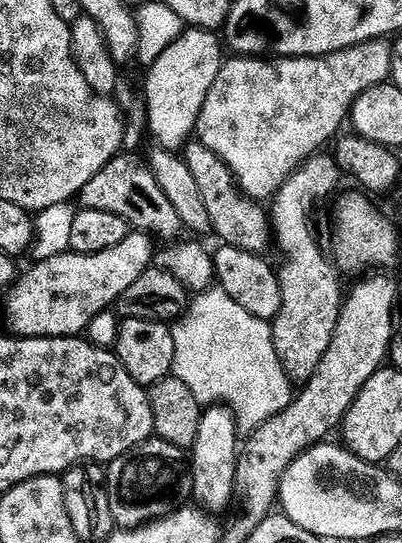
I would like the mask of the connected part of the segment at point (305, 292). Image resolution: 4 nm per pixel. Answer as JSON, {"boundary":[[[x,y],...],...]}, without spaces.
{"boundary":[[[333,154],[311,155],[286,180],[272,199],[272,239],[282,250],[282,267],[277,268],[282,304],[280,313],[272,321],[276,353],[283,369],[294,381],[305,381],[316,373],[316,365],[324,361],[328,345],[336,333],[338,318],[344,302],[344,287],[336,268],[322,252],[314,227],[310,224],[310,210],[322,203],[344,179],[338,160]]]}

